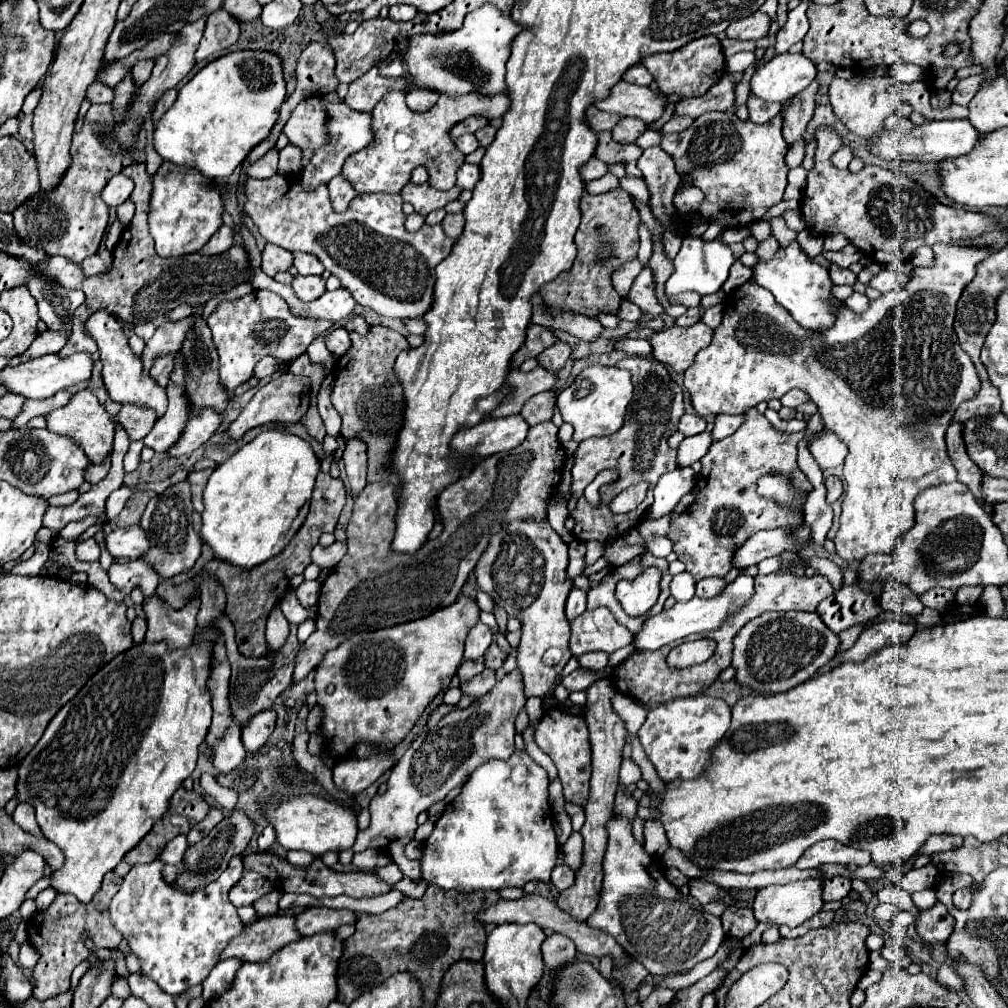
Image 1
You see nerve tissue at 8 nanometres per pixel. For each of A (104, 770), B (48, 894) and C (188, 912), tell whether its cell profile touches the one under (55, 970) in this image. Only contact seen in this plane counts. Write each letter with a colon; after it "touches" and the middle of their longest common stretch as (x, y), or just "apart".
A: touches (92, 897)
B: touches (49, 904)
C: touches (109, 914)

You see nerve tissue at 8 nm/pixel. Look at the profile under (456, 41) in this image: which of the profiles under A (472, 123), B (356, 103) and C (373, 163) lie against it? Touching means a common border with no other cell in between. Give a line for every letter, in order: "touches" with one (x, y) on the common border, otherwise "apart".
A: apart
B: touches (389, 77)
C: touches (472, 91)

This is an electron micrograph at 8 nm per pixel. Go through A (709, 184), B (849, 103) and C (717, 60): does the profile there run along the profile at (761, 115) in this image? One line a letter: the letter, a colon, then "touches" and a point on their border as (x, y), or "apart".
A: touches (764, 122)
B: apart
C: apart

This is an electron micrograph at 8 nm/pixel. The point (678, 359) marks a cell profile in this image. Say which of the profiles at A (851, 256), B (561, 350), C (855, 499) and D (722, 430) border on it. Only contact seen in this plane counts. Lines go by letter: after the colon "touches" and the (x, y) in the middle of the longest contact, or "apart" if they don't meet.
A: apart
B: apart
C: touches (700, 350)
D: apart

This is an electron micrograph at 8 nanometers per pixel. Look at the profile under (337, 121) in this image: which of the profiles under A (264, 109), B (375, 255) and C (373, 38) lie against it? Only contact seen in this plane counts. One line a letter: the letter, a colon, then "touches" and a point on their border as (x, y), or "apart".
A: apart
B: touches (307, 189)
C: apart

